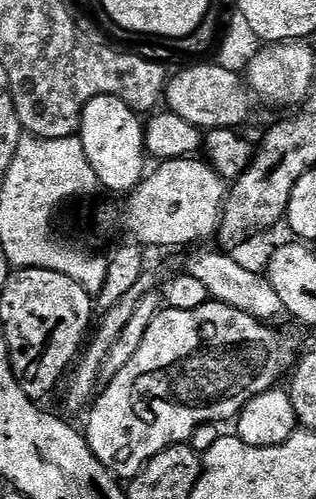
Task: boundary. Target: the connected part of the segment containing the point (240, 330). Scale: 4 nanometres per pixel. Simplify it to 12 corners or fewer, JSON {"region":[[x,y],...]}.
{"region":[[163,309],[84,426],[111,476],[233,420],[296,355],[240,309]]}

